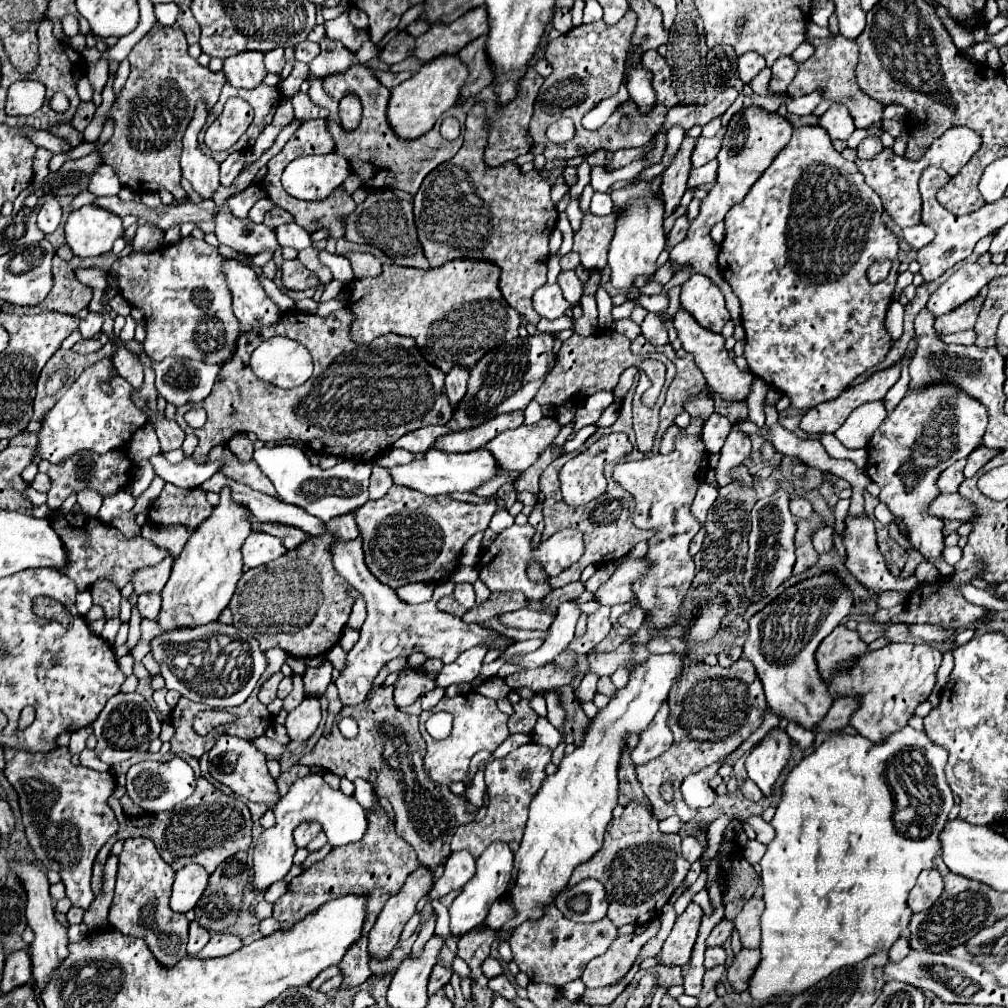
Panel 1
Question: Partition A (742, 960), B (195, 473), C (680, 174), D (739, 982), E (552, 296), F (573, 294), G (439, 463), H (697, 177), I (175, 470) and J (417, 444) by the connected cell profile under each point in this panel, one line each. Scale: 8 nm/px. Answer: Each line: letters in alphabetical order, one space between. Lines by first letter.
A D
B I
C
E
F
G
H
J

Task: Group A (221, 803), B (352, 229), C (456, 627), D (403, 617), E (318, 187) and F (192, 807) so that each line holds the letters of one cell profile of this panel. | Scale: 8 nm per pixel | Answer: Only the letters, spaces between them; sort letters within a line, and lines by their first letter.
A F
B
C D
E

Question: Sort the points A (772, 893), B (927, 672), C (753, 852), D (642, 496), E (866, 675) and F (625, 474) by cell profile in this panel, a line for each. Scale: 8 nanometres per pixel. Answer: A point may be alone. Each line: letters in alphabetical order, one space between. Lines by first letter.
A
B E
C
D F

